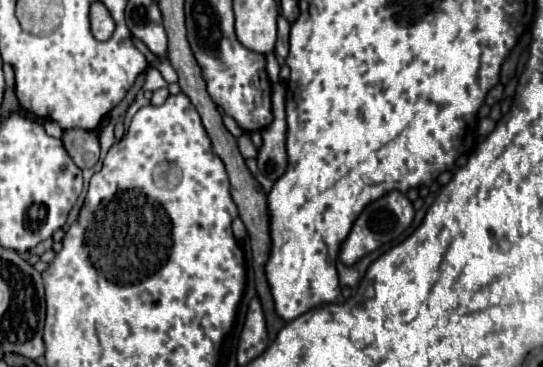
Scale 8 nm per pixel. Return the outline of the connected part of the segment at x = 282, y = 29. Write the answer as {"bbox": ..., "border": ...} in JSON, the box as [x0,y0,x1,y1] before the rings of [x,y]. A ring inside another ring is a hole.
{"bbox":[275,17,289,59],"border":[[[279,17],[279,37],[277,37],[275,53],[279,59],[285,59],[289,53],[289,23],[283,17]]]}

